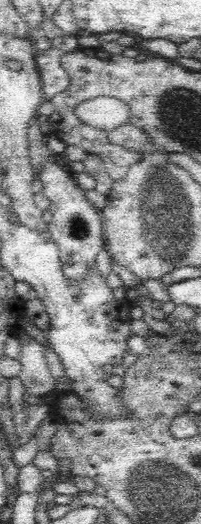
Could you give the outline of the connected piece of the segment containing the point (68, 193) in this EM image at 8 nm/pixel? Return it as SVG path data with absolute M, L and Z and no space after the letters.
M53 156L38 178L43 182L42 194L50 200L52 220L48 222L48 232L59 247L63 274L71 283L80 283L96 266L99 252L106 248L101 215L99 209L87 201L85 191L78 187L71 171L61 169L52 160Z

